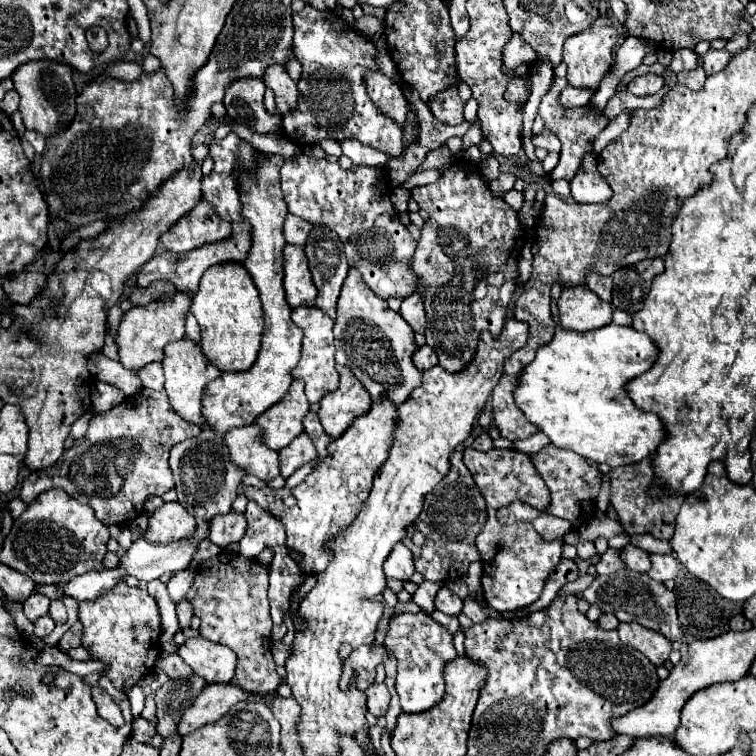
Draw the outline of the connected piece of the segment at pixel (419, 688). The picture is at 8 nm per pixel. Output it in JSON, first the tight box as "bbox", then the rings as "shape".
{"bbox":[385,612,455,714],"shape":[[[417,612],[417,614],[393,614],[385,646],[395,652],[397,656],[397,694],[401,700],[401,708],[405,714],[421,714],[429,710],[431,706],[437,706],[441,698],[445,696],[445,664],[451,662],[455,654],[453,636],[429,614]]]}

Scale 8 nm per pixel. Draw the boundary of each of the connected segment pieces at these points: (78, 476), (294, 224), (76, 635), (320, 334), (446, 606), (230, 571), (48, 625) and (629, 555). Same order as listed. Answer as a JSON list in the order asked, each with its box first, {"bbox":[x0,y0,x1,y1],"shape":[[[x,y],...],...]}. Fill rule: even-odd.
[{"bbox":[21,390,201,524],"shape":[[[145,390],[133,398],[127,398],[125,402],[121,402],[117,408],[103,412],[103,414],[95,414],[89,422],[89,430],[85,434],[83,440],[77,440],[69,450],[63,452],[63,456],[45,470],[33,472],[25,478],[23,488],[21,488],[21,498],[31,504],[41,492],[49,490],[49,484],[53,488],[63,488],[71,498],[75,498],[81,504],[87,504],[95,510],[95,516],[105,522],[105,524],[119,524],[137,518],[143,512],[143,502],[149,496],[163,496],[167,490],[171,490],[175,486],[167,458],[169,458],[169,450],[171,446],[175,446],[177,442],[187,440],[191,434],[199,436],[201,428],[195,424],[185,422],[183,418],[179,418],[175,414],[175,410],[169,406],[167,402],[167,394],[155,392],[155,390]]]},{"bbox":[283,214,313,246],"shape":[[[289,214],[287,220],[285,220],[285,228],[283,228],[287,244],[299,244],[299,246],[303,246],[305,240],[307,240],[307,236],[309,236],[309,232],[311,232],[311,228],[313,228],[311,222],[305,222],[303,218],[297,218],[297,216]]]},{"bbox":[57,622,81,654],"shape":[[[77,622],[75,626],[71,626],[65,634],[63,634],[63,638],[59,640],[59,644],[57,644],[57,648],[63,652],[63,654],[67,654],[71,648],[77,648],[77,646],[81,646],[81,624]]]},{"bbox":[291,306,339,404],"shape":[[[299,306],[291,314],[293,322],[303,330],[303,352],[299,364],[293,368],[291,376],[305,382],[305,394],[311,404],[319,402],[327,392],[333,392],[339,386],[339,374],[335,370],[335,346],[333,346],[333,320],[317,310],[315,306]]]},{"bbox":[435,586,463,616],"shape":[[[443,586],[435,596],[435,606],[437,606],[437,610],[441,610],[445,614],[459,616],[463,610],[463,600],[457,594],[453,594],[449,588]]]},{"bbox":[187,554,281,694],"shape":[[[219,554],[219,564],[209,566],[207,572],[195,576],[187,602],[193,606],[193,614],[201,620],[201,636],[229,646],[237,658],[237,670],[231,680],[233,686],[249,694],[273,694],[281,684],[275,662],[271,656],[271,628],[269,618],[269,564],[241,554]]]},{"bbox":[33,618,55,638],"shape":[[[39,618],[37,622],[33,622],[33,626],[35,626],[33,634],[41,638],[41,636],[47,636],[55,628],[55,622],[51,618]]]},{"bbox":[621,544,651,572],"shape":[[[629,544],[629,546],[623,548],[621,558],[623,558],[623,562],[625,562],[625,566],[627,566],[629,570],[649,572],[649,558],[651,558],[649,552],[645,552],[645,550],[641,550],[641,548]]]}]

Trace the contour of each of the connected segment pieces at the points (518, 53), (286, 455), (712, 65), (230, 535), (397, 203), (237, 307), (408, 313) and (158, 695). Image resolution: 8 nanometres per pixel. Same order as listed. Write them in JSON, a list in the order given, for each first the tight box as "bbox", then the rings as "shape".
[{"bbox":[503,34,537,70],"shape":[[[517,34],[511,36],[511,40],[507,42],[507,48],[503,50],[503,62],[505,62],[505,70],[517,66],[519,62],[535,62],[537,60],[537,52]]]},{"bbox":[279,434,317,476],"shape":[[[299,434],[285,450],[279,452],[279,464],[281,464],[281,476],[291,476],[301,464],[317,458],[317,448],[309,434]]]},{"bbox":[703,50,731,76],"shape":[[[709,50],[705,56],[703,56],[703,70],[707,76],[715,74],[715,72],[721,72],[731,60],[731,54],[727,50]]]},{"bbox":[209,512,247,548],"shape":[[[229,512],[229,514],[221,514],[217,518],[213,518],[213,522],[209,522],[209,540],[219,546],[225,548],[233,542],[239,542],[243,538],[247,530],[247,522],[245,516],[239,512]]]},{"bbox":[391,186,411,212],"shape":[[[397,186],[397,188],[391,190],[391,200],[393,200],[393,206],[399,212],[405,212],[407,206],[409,206],[409,200],[411,200],[411,192],[403,186]]]},{"bbox":[191,262,263,372],"shape":[[[239,262],[211,266],[199,284],[191,312],[201,328],[201,352],[221,372],[245,372],[253,366],[259,354],[263,332],[263,310],[255,284],[249,272]]]},{"bbox":[401,288,425,332],"shape":[[[419,288],[417,292],[413,292],[409,298],[403,300],[401,304],[401,316],[409,322],[409,326],[415,330],[415,332],[423,332],[425,330],[425,294],[423,294],[423,288]]]},{"bbox":[155,674,207,736],"shape":[[[193,674],[191,678],[169,680],[165,686],[161,686],[159,692],[155,692],[157,732],[161,736],[177,734],[177,722],[181,720],[183,712],[197,700],[205,686],[207,682],[201,676]]]}]

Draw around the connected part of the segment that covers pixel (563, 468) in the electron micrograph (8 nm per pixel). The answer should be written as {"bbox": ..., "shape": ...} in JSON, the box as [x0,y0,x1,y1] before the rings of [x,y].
{"bbox":[531,444,601,528],"shape":[[[549,444],[541,452],[531,456],[535,468],[543,476],[547,488],[551,490],[551,504],[547,508],[549,514],[567,518],[573,522],[573,528],[579,528],[589,518],[593,518],[595,498],[599,494],[601,486],[601,472],[595,464],[591,464],[587,458],[581,458],[579,454],[573,454],[569,450],[557,450],[557,446]]]}

